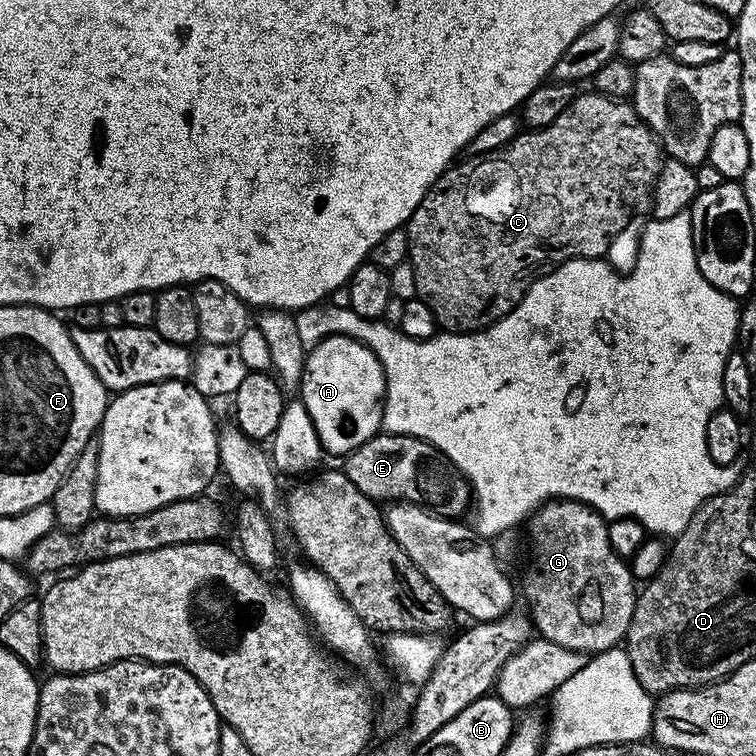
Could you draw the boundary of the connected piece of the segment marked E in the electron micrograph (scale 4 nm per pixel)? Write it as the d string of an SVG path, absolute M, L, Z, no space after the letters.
M381 431L348 453L343 461L342 471L371 500L418 504L435 512L437 516L463 517L463 512L467 508L469 511L470 501L473 499L468 480L444 457L443 452L413 436Z

